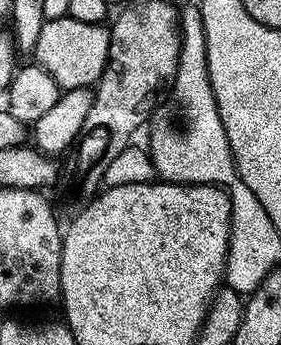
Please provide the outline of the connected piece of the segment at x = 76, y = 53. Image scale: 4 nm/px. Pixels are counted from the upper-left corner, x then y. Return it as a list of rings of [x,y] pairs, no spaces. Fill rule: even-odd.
[[[69,16],[45,21],[32,53],[33,61],[56,82],[63,92],[93,87],[109,60],[110,30],[103,23],[85,23]]]

